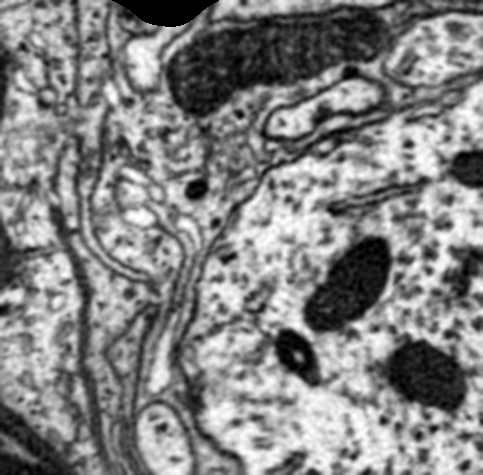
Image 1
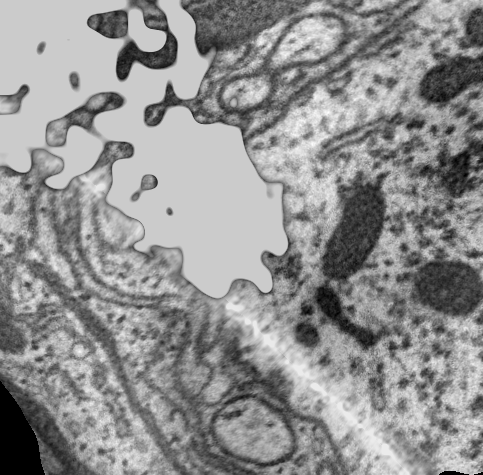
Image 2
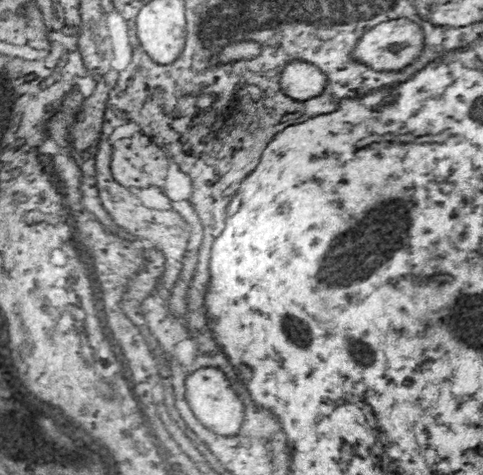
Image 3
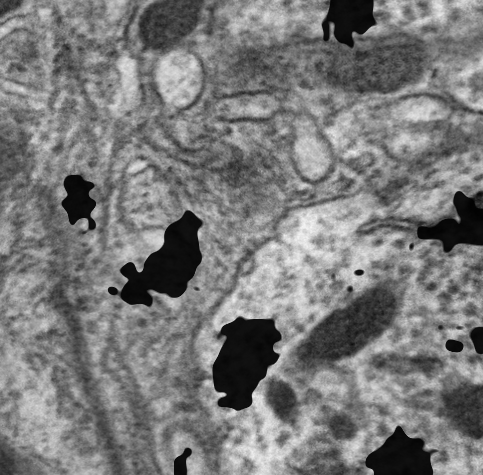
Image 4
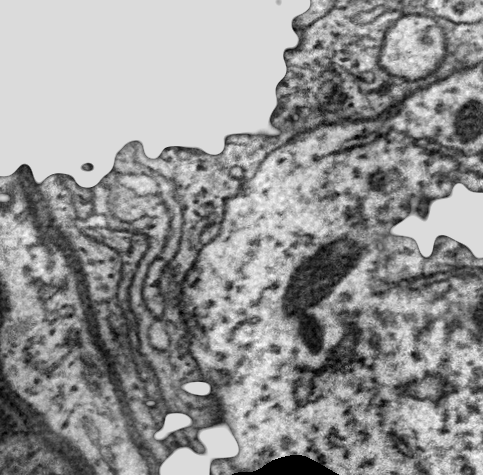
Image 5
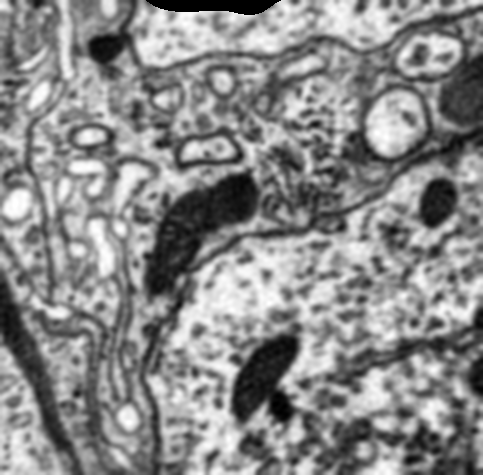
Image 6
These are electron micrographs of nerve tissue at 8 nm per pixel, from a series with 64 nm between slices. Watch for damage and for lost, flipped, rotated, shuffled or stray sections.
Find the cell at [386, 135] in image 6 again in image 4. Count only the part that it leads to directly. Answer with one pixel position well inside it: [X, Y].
[414, 127]

